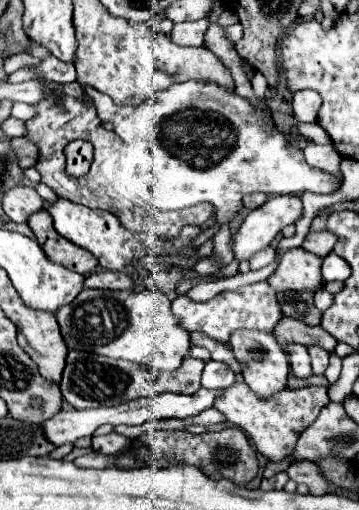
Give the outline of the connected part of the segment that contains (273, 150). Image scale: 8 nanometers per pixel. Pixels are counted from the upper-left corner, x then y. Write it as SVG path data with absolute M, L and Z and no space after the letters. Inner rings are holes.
M51 82L49 86L53 94L37 104L39 116L27 122L27 138L39 146L39 162L35 168L43 176L41 182L53 188L59 198L87 208L111 210L121 226L131 232L151 232L151 236L167 240L177 236L179 228L185 224L205 224L215 210L219 226L231 222L241 210L241 198L245 194L327 194L341 186L335 176L311 168L303 158L303 150L287 140L287 136L269 122L265 112L217 84L183 82L159 90L153 104L153 116L157 116L157 120L149 148L131 144L123 151L123 140L101 126L93 106L83 104L83 88L77 82ZM71 140L87 140L95 150L97 166L91 166L81 178L69 176L65 170L63 148ZM199 202L211 202L215 208Z

